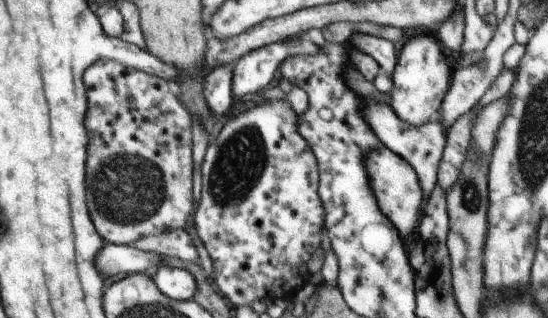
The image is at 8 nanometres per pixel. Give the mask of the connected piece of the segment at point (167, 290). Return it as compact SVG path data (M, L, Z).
M160 265L151 271L150 275L164 296L172 300L185 301L195 296L197 281L186 270Z

